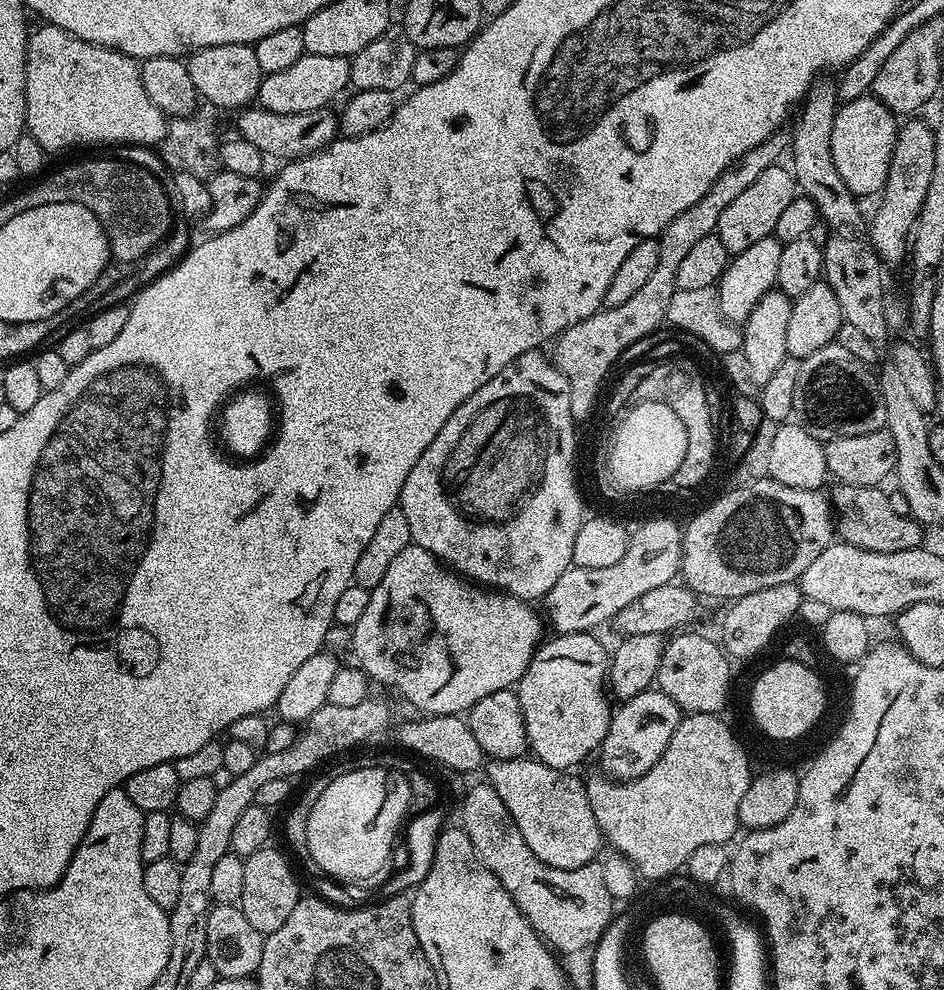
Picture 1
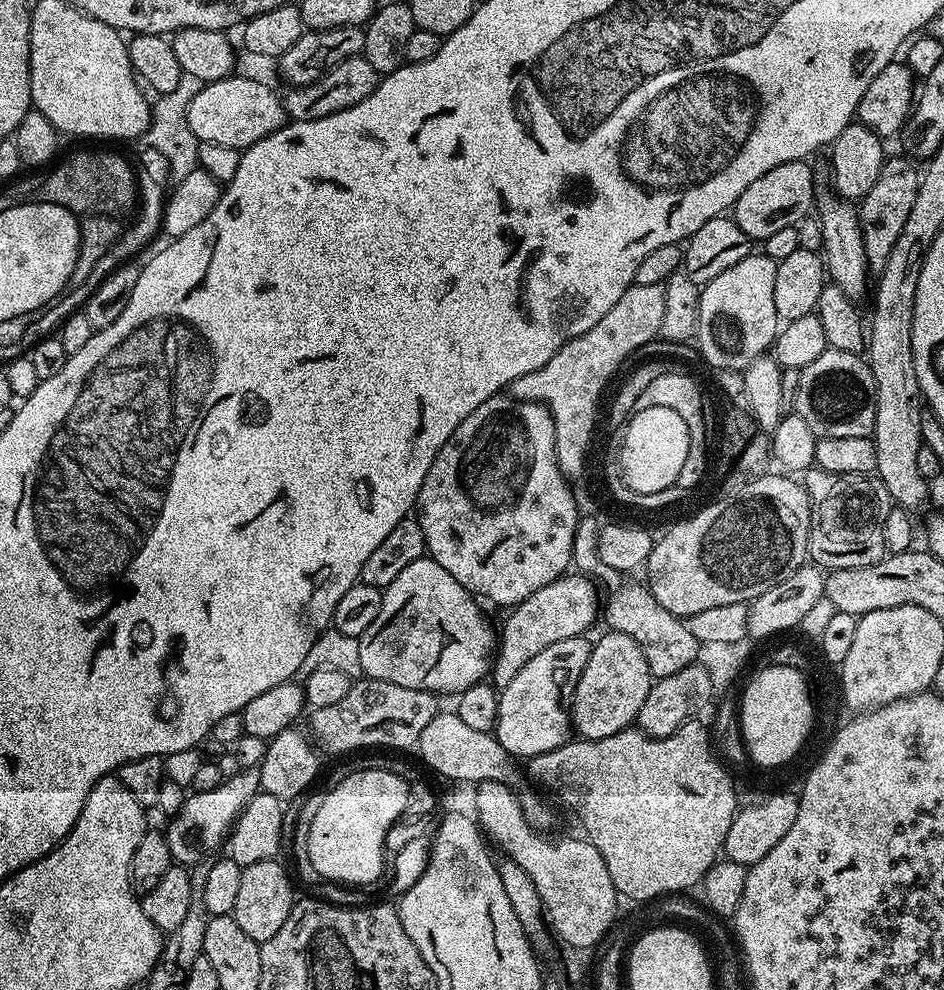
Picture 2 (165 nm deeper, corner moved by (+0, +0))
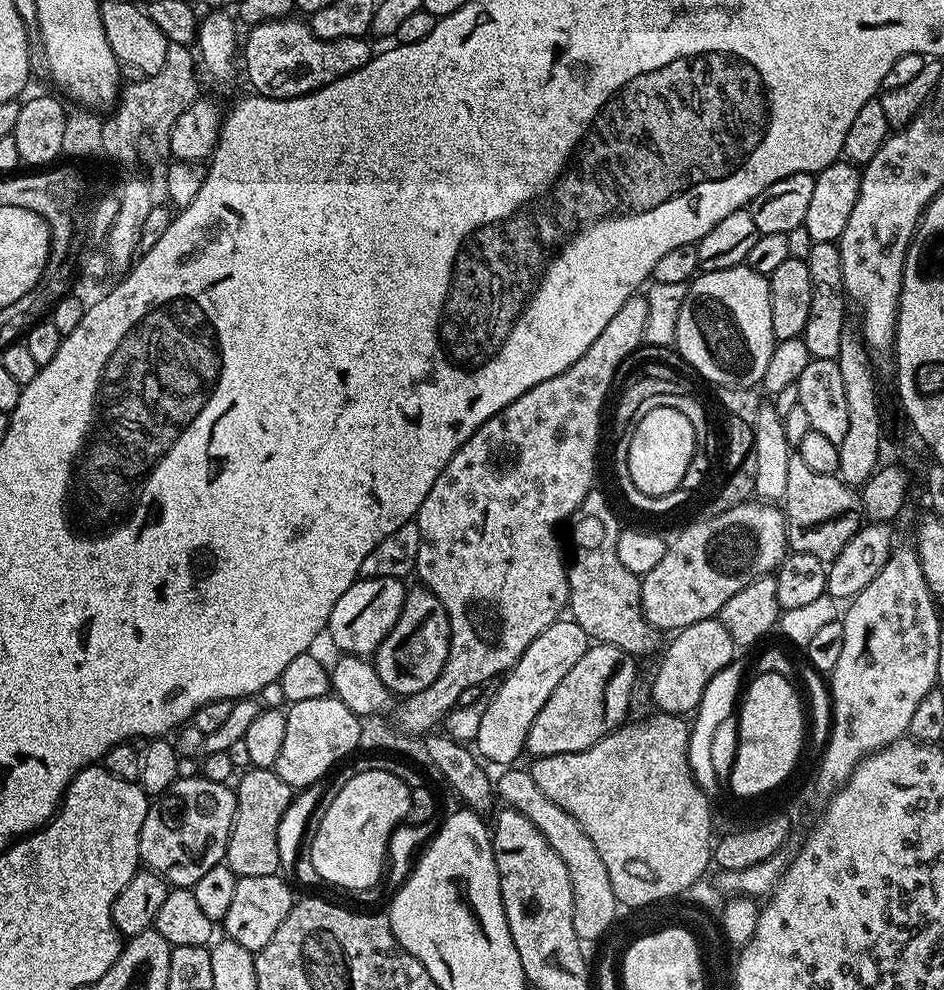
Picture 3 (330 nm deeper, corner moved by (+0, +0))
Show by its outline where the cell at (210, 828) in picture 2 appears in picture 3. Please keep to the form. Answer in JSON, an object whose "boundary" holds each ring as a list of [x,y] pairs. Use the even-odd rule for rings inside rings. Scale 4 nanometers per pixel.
{"boundary":[[[203,776],[179,777],[154,803],[151,803],[139,835],[141,863],[158,873],[173,887],[192,887],[210,867],[223,863],[227,855],[229,834],[232,833],[233,818],[237,810],[235,789],[228,784],[214,782]]]}

